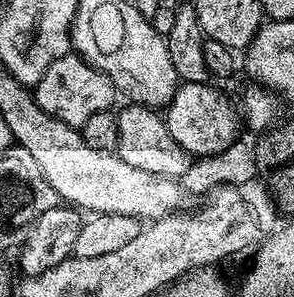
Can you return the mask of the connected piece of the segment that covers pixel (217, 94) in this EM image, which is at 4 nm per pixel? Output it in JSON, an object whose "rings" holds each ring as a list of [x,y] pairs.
{"rings":[[[181,83],[169,106],[164,108],[163,118],[171,137],[183,145],[190,157],[219,155],[239,139],[239,111],[234,100],[209,83]]]}

